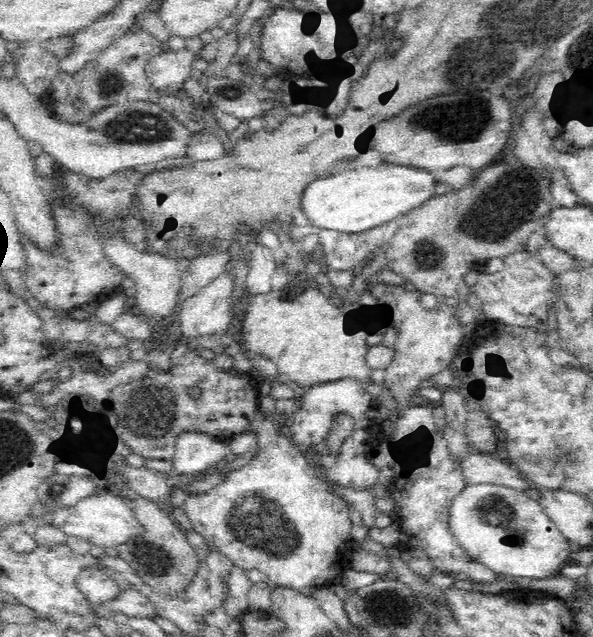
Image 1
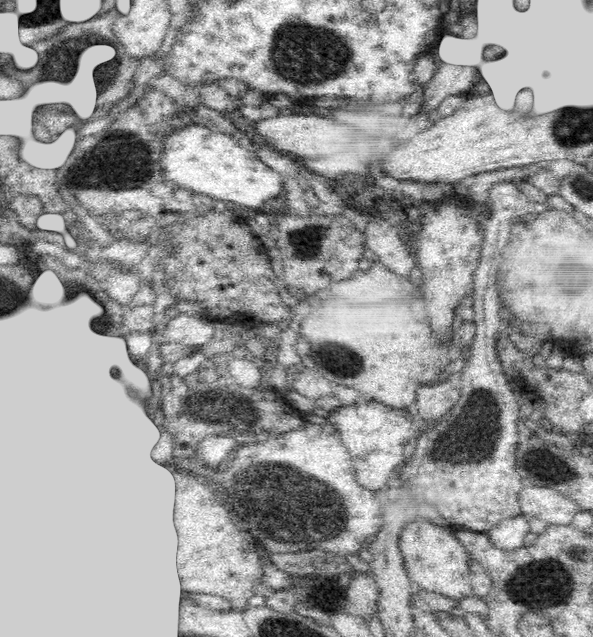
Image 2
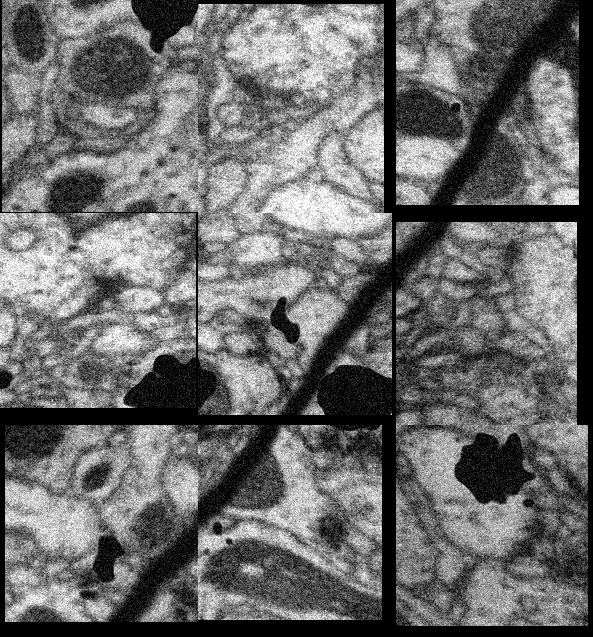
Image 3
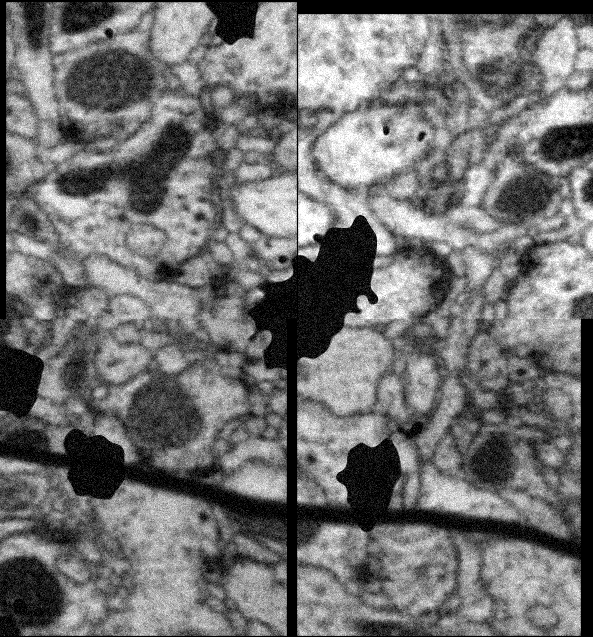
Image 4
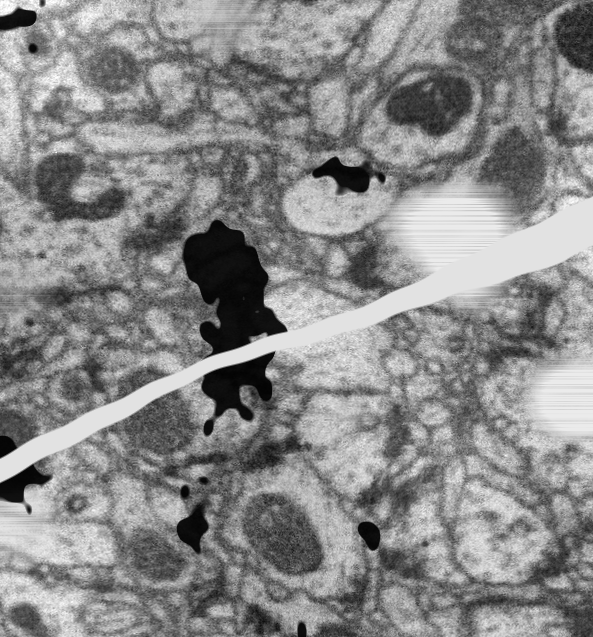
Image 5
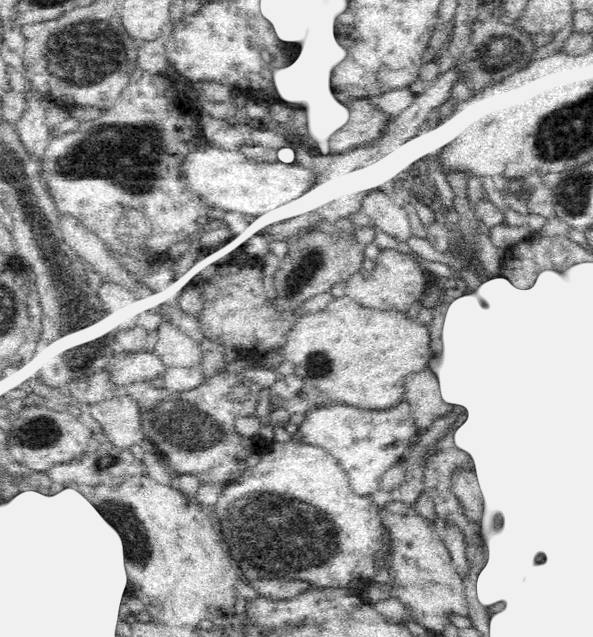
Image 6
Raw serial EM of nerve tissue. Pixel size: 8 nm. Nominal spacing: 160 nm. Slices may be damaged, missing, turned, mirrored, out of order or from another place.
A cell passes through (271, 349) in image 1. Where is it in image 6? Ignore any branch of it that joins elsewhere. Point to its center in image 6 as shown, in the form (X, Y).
(363, 357)

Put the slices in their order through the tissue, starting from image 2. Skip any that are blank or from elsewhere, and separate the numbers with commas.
2, 6, 4, 3, 5, 1

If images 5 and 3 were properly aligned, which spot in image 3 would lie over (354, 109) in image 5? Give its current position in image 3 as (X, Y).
(360, 128)

